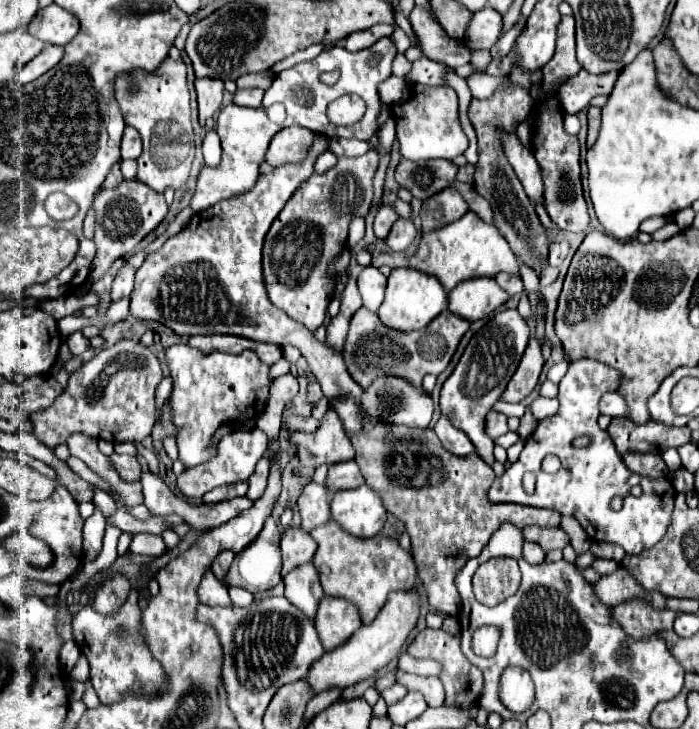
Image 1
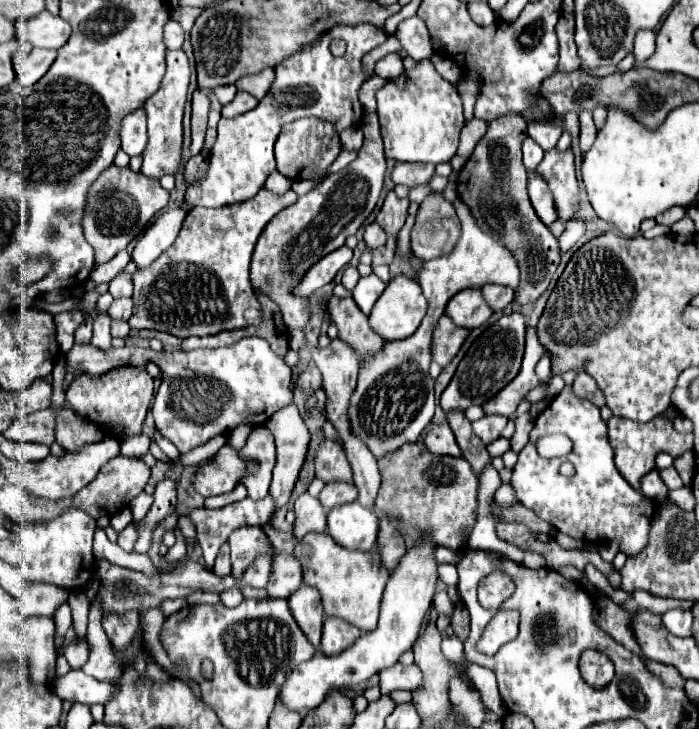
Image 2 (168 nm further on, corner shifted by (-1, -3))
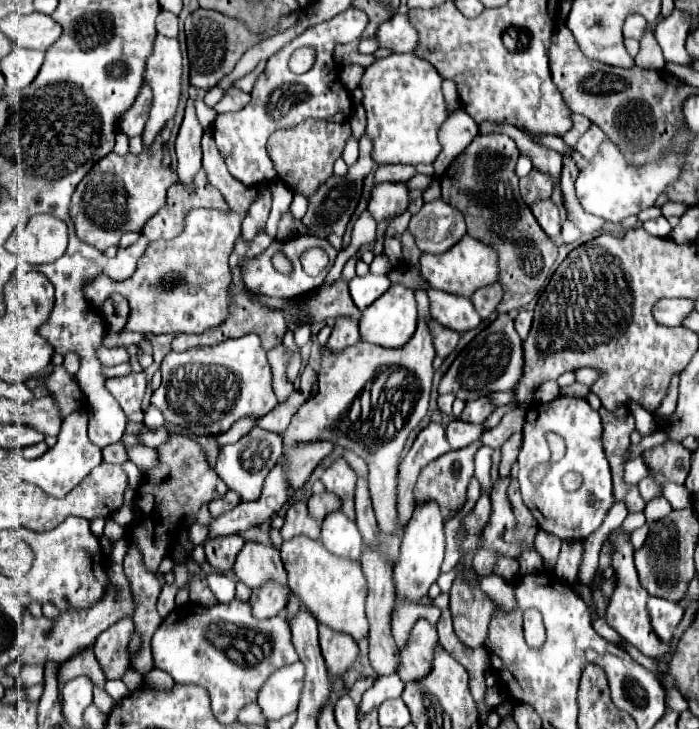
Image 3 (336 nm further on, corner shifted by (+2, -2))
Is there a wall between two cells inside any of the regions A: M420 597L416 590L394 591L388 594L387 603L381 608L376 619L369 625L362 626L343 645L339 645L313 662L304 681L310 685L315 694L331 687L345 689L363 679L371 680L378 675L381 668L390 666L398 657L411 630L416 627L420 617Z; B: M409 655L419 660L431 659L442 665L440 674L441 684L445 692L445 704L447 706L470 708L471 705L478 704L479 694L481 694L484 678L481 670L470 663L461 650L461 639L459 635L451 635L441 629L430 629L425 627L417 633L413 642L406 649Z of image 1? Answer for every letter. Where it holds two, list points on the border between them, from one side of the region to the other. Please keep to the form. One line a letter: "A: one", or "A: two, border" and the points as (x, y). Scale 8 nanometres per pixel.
A: one
B: one

